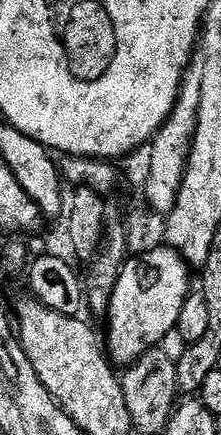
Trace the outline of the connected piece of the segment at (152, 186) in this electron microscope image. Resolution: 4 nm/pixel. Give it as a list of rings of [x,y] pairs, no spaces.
[[[199,53],[194,54],[189,64],[189,70],[185,73],[185,79],[181,82],[181,92],[177,103],[173,106],[169,119],[155,136],[156,166],[152,179],[146,183],[143,195],[149,207],[162,213],[169,212],[175,205],[181,182],[185,176],[187,156],[193,144],[193,134],[197,128],[197,118],[199,117],[199,97],[203,93],[202,65],[203,57]]]

